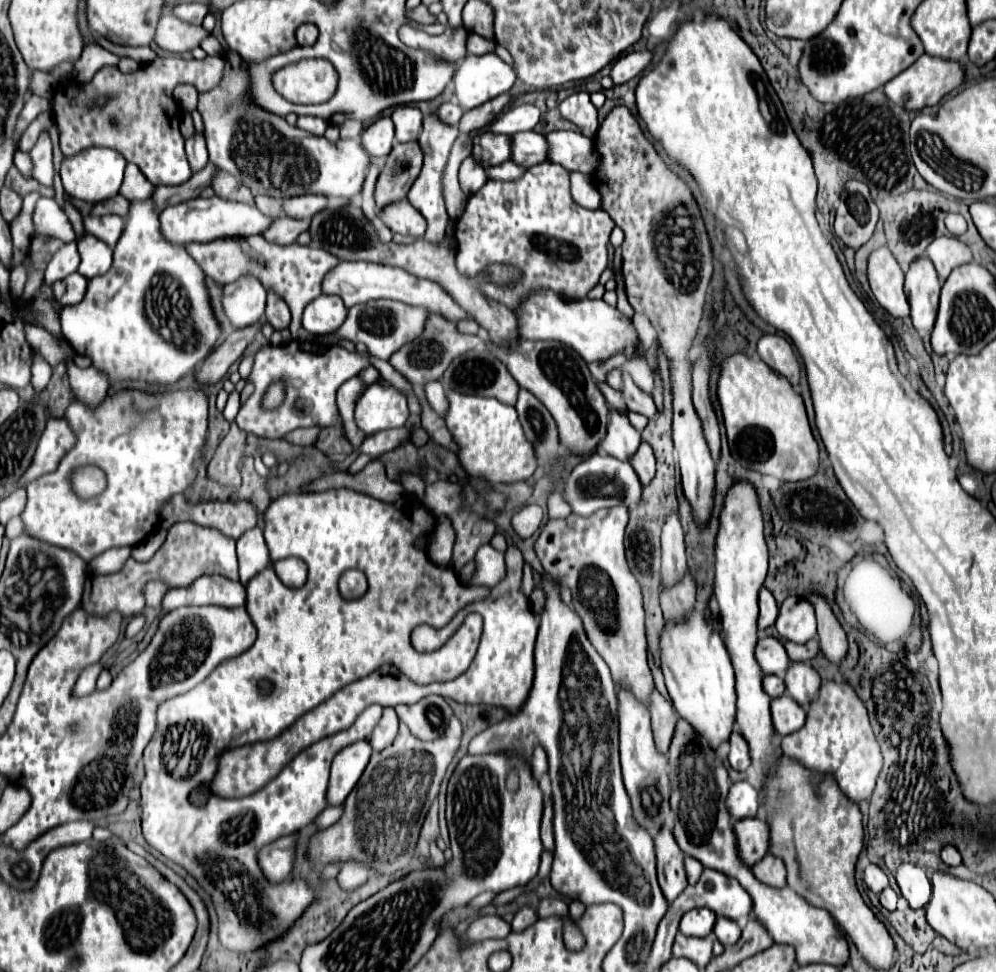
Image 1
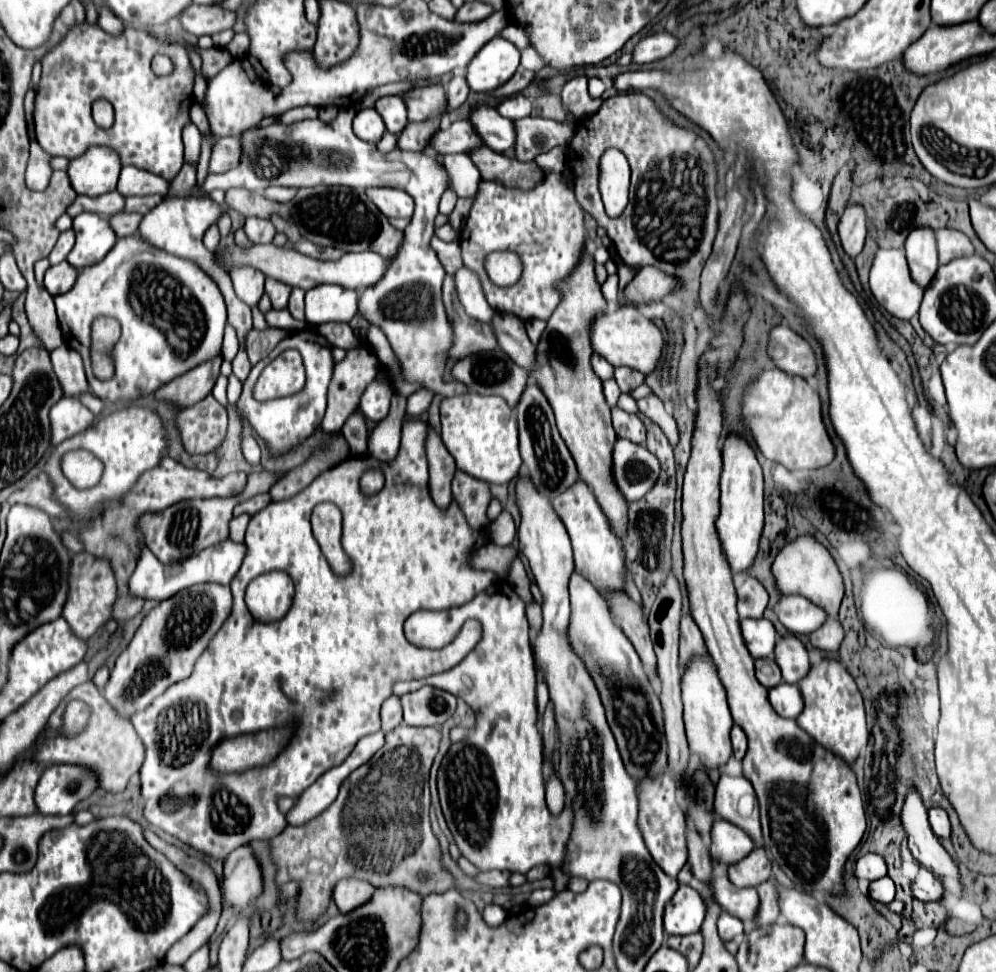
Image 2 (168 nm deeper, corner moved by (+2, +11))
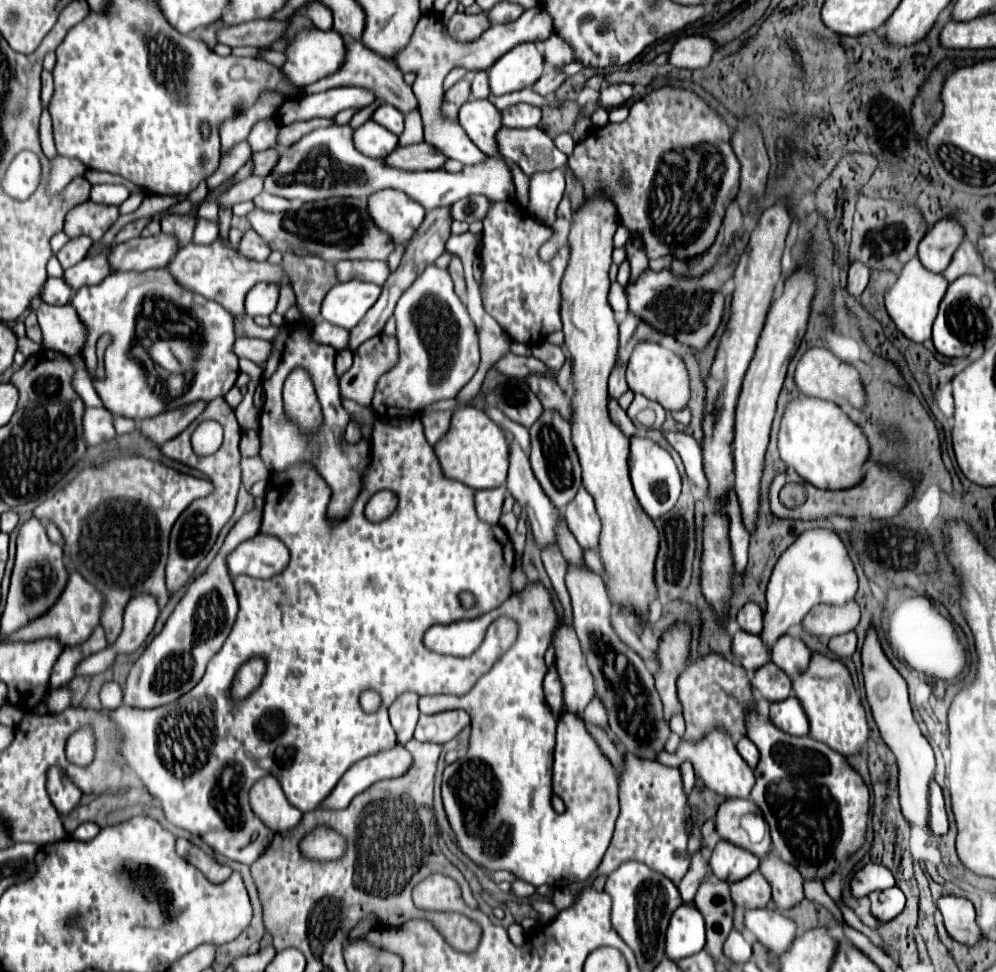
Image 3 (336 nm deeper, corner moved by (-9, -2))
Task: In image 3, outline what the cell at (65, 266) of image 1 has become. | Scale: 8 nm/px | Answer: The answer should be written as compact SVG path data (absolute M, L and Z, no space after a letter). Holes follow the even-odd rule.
M88 236L72 238L72 240L56 254L56 258L60 260L60 264L62 264L64 270L66 270L66 268L72 268L72 266L78 264L80 260L84 260L84 256L88 254L90 246L92 246L92 240L90 240Z

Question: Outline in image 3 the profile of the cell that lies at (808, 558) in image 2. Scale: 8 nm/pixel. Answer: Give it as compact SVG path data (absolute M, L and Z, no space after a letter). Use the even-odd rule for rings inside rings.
M814 528L804 532L776 562L770 584L768 584L768 608L764 614L764 630L762 640L770 646L778 642L790 628L798 626L806 612L814 608L814 604L830 604L842 606L854 600L858 590L858 580L854 566L850 562L848 550L842 540L824 528Z

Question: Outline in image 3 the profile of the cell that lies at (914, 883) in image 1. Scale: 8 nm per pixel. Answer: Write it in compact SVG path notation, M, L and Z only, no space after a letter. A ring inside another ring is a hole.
M942 896L938 910L944 916L944 926L954 940L962 944L976 944L980 940L980 928L974 922L974 906L966 898Z

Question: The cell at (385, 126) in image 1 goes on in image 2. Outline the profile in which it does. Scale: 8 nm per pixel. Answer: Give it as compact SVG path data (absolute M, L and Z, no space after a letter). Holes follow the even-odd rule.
M361 109L353 119L353 131L359 139L367 143L377 143L385 133L385 123L377 111Z

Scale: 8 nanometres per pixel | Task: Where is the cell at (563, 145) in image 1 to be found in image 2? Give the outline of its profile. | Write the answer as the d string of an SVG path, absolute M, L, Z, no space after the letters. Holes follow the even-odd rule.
M525 117L515 121L515 135L515 157L521 161L533 161L537 155L547 153L557 145L569 145L573 127L543 117Z

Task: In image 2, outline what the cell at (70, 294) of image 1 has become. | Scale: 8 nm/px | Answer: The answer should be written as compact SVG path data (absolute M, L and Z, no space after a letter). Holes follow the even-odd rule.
M63 261L59 265L51 265L45 271L43 285L51 295L59 295L69 291L75 285L75 279L77 279L77 269L71 267L67 261Z

